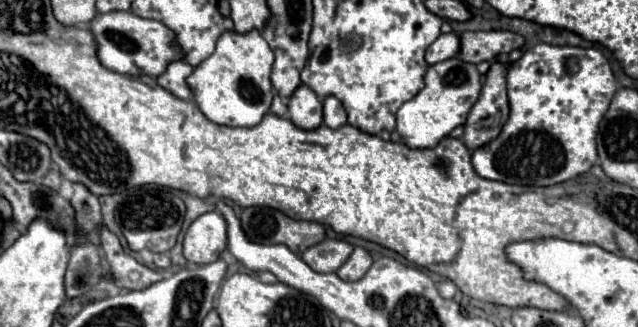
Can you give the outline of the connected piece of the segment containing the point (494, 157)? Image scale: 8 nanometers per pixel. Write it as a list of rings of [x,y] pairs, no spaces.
[[[532,46],[510,66],[510,118],[492,144],[472,154],[474,170],[486,180],[524,186],[552,186],[588,172],[598,158],[598,124],[614,92],[612,68],[598,48]]]

